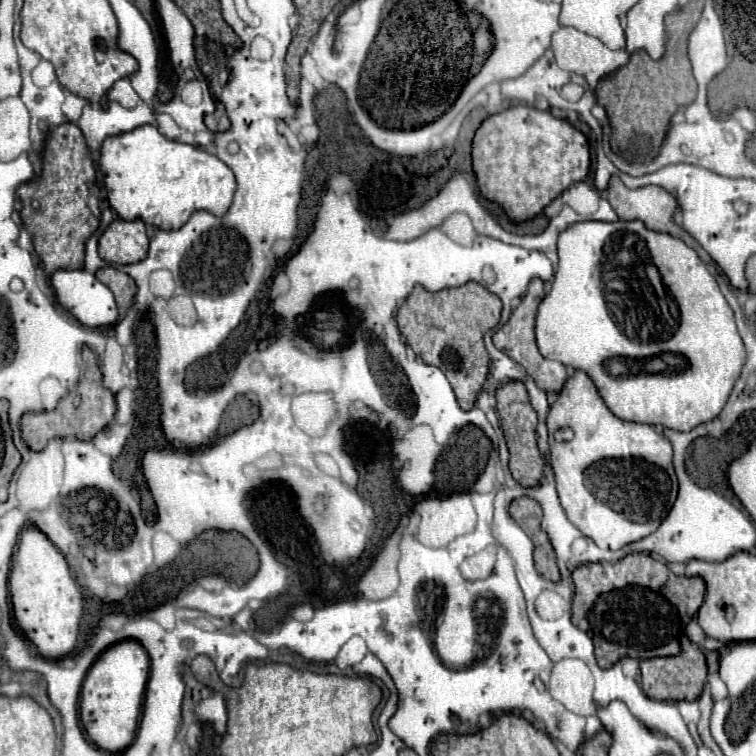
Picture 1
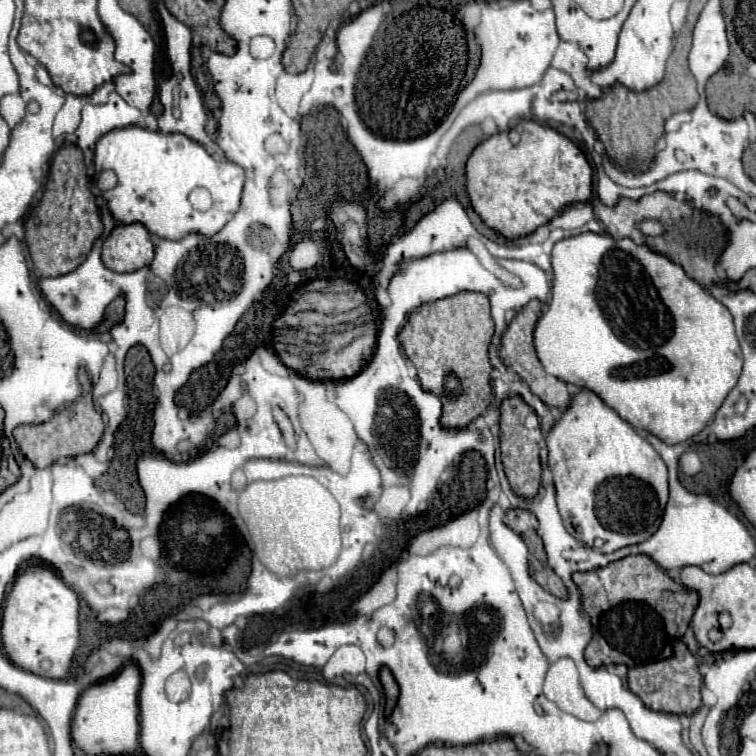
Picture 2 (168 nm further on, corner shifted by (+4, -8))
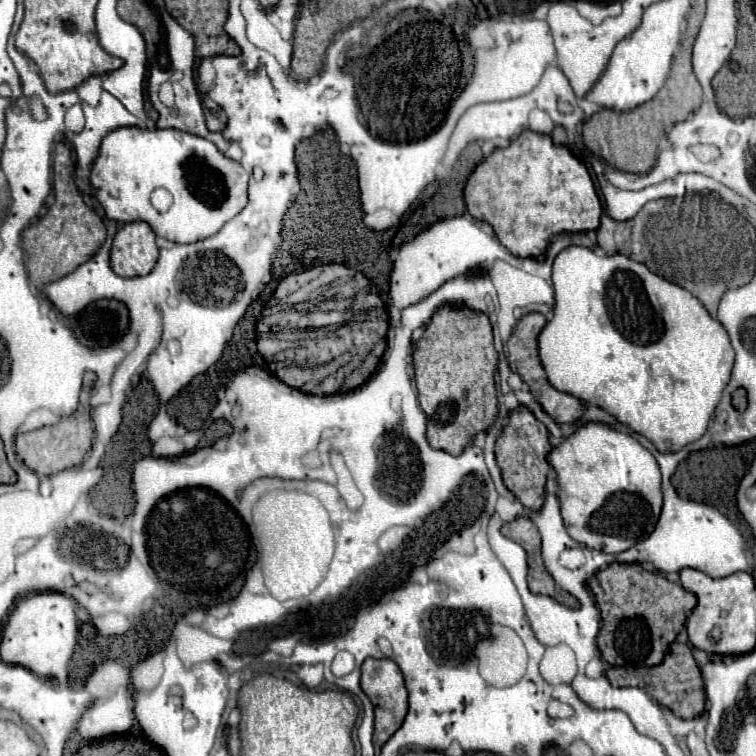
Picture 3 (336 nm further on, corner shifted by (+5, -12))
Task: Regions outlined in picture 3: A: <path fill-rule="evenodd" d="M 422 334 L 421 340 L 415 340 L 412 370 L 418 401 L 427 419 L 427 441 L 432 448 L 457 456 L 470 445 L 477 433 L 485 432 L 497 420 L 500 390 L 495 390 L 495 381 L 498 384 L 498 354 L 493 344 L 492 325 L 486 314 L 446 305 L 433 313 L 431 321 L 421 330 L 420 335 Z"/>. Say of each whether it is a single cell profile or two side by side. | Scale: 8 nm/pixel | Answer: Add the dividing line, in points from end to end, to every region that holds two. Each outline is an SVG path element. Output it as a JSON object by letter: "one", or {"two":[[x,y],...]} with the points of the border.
{"A":"one"}

